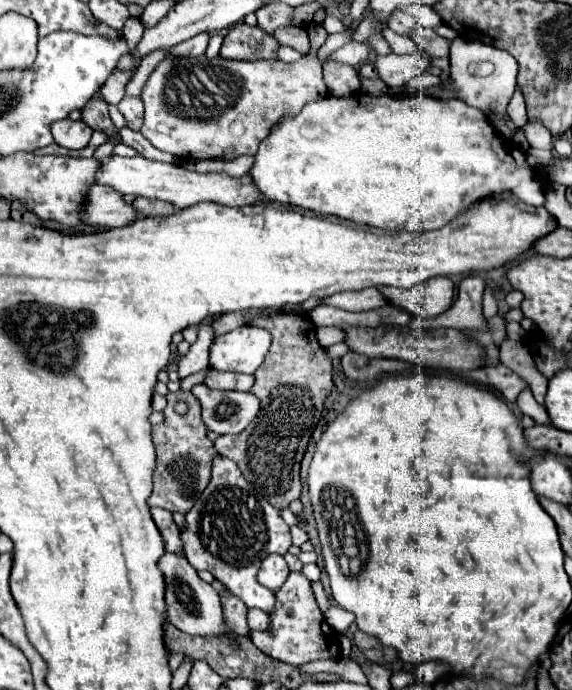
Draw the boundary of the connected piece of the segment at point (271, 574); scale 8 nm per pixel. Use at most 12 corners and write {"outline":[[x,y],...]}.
{"outline":[[270,554],[258,572],[258,582],[276,592],[288,578],[280,554]]}

